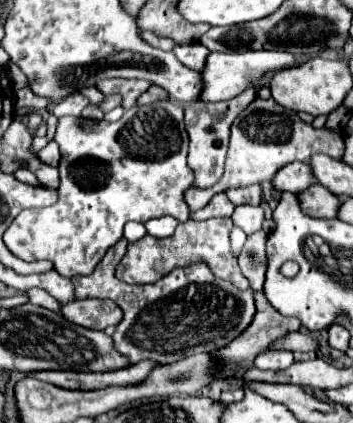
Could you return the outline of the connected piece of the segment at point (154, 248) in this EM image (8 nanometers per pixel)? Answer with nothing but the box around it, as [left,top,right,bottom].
[117,217,249,289]

